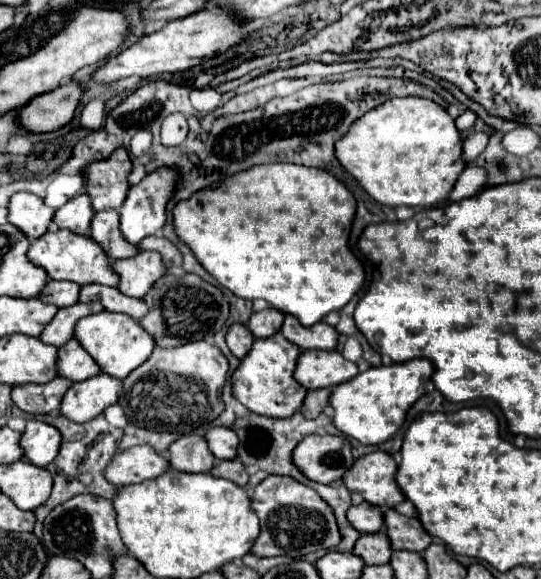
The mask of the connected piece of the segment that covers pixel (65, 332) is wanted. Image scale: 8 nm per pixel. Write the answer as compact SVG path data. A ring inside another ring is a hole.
M93 301L93 303L75 303L71 307L63 307L57 311L57 315L53 317L53 321L49 323L49 327L45 327L45 331L41 333L41 341L55 345L55 347L63 347L71 337L73 337L73 325L77 325L79 319L93 315L93 313L101 313L105 307L101 307L101 303Z

